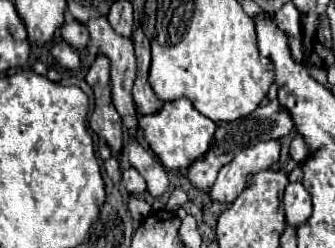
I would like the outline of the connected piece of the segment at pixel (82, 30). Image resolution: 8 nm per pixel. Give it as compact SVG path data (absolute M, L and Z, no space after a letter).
M67 18L63 22L59 34L61 34L63 40L67 40L77 50L83 50L87 46L87 40L89 40L89 32L87 32L85 24L81 24L81 22L73 20L73 18Z

